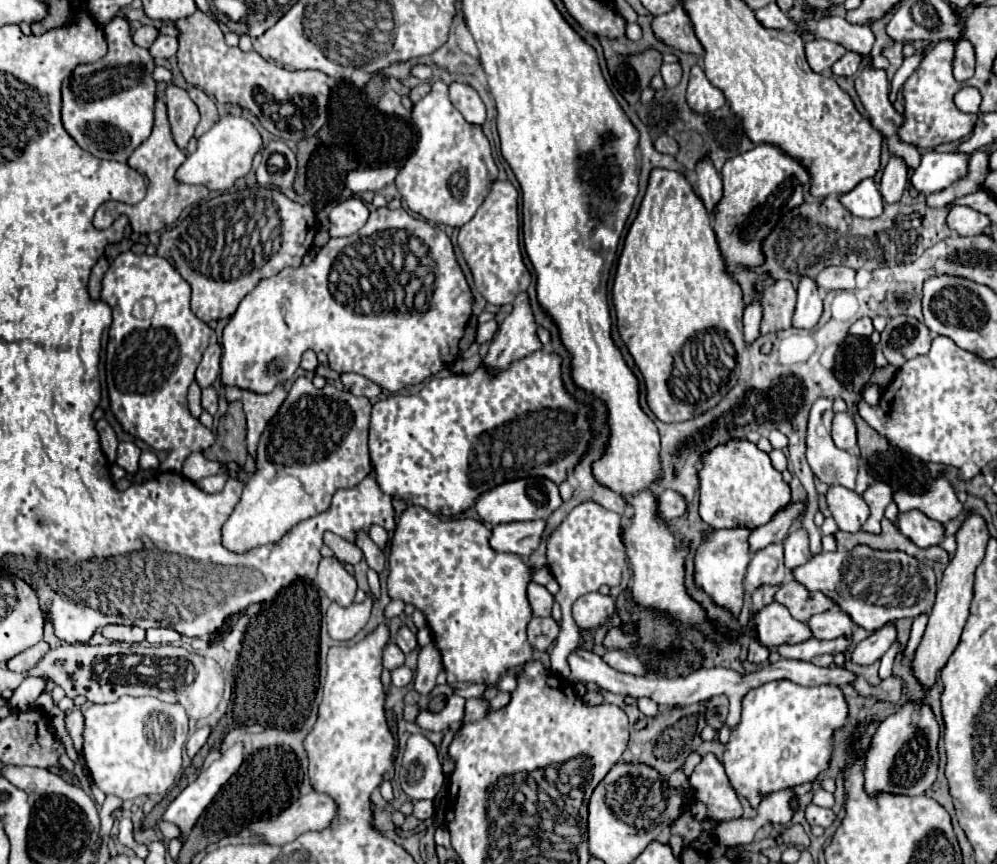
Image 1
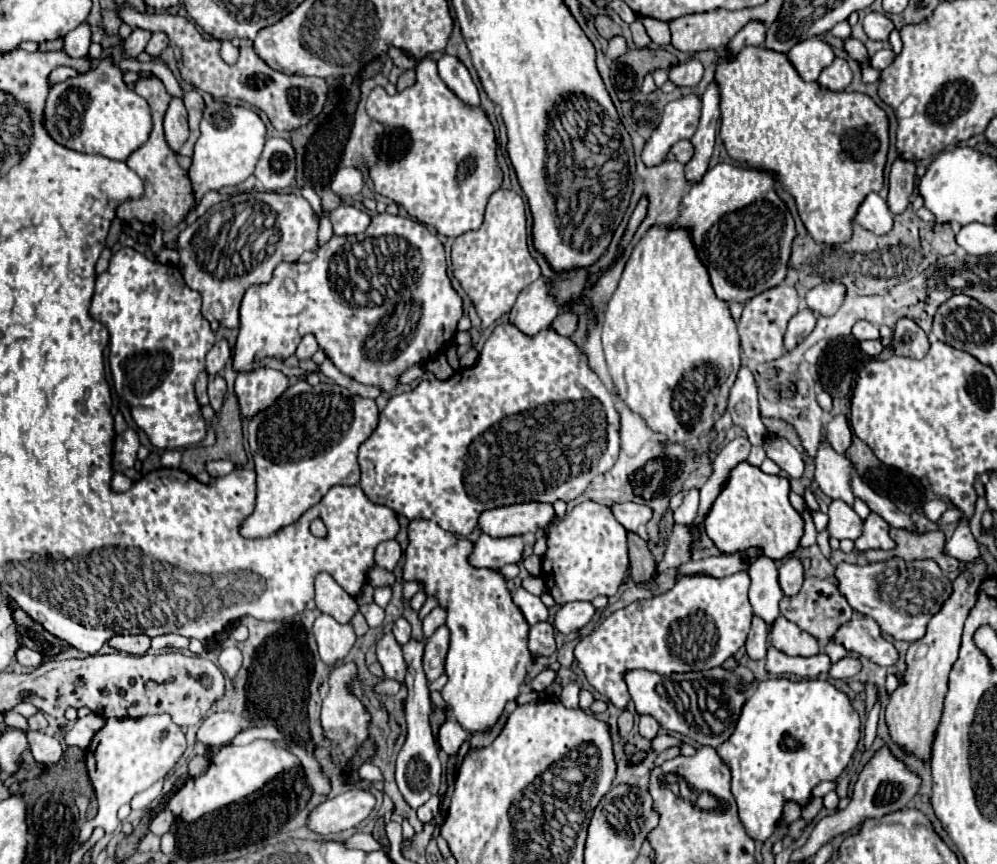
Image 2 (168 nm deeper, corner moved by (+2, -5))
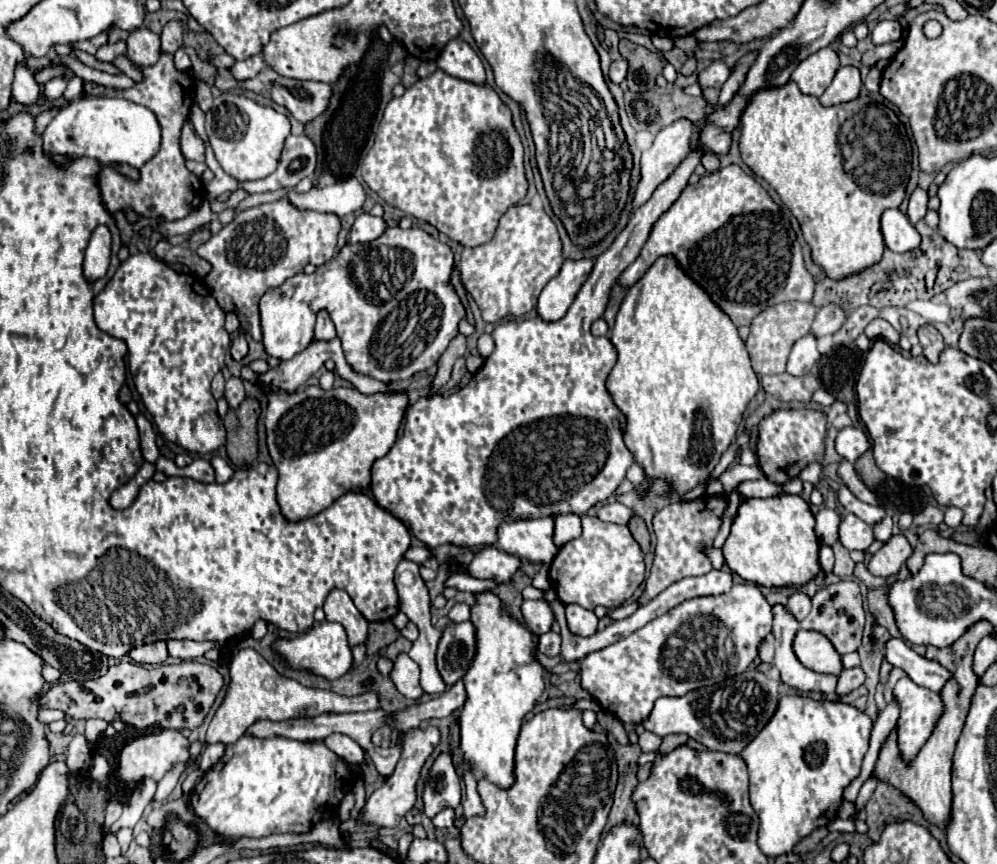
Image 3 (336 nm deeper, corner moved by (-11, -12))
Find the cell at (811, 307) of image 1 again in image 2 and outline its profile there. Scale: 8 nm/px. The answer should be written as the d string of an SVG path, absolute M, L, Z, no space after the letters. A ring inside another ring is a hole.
M803 307L791 321L789 321L789 327L787 327L787 333L785 333L785 347L787 349L793 349L797 343L801 343L815 327L817 323L817 317L815 313L811 313L811 309Z

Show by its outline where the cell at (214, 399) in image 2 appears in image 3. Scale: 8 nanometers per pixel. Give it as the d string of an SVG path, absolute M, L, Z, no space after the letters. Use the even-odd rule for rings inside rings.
M232 376L230 380L226 380L226 392L224 392L224 396L226 396L226 400L228 400L230 408L238 408L238 406L240 406L240 402L246 398L242 380L240 380L240 378L236 378L236 376Z

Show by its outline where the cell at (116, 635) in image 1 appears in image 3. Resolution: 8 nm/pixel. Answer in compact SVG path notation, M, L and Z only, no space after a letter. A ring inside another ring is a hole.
M154 642L154 644L144 644L134 648L128 654L134 662L140 664L162 664L168 658L168 650L166 650L166 642Z

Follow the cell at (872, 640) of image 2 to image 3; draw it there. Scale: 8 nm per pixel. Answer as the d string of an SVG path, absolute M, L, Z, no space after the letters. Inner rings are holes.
M892 638L886 644L886 660L892 666L902 668L918 686L924 686L932 692L942 692L944 684L952 680L952 672L948 672L942 664L938 664L936 660L918 656L898 638Z

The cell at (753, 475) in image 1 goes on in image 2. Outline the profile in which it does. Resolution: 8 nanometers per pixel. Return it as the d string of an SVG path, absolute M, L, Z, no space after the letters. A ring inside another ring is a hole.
M741 461L729 471L729 477L705 517L709 539L723 553L761 547L773 561L791 555L803 537L803 519L789 503L789 481L781 475L763 473L759 467Z

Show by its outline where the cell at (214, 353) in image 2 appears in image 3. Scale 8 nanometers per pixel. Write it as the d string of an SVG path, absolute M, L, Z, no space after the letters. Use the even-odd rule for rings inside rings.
M238 334L238 336L232 340L232 358L234 358L236 362L240 362L240 360L246 356L246 352L248 352L246 338L244 338L244 334Z

